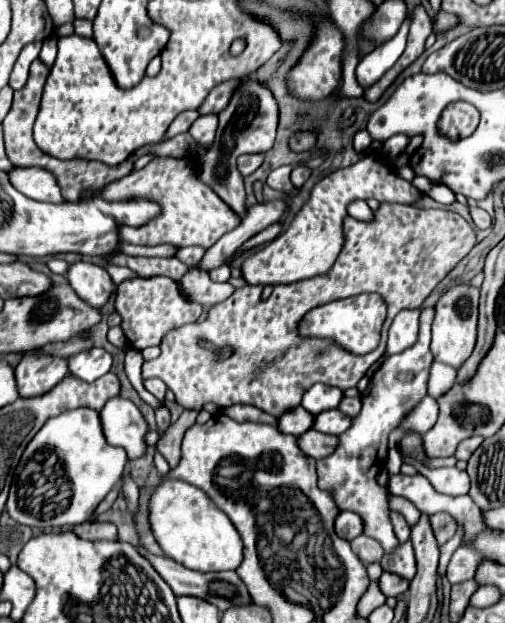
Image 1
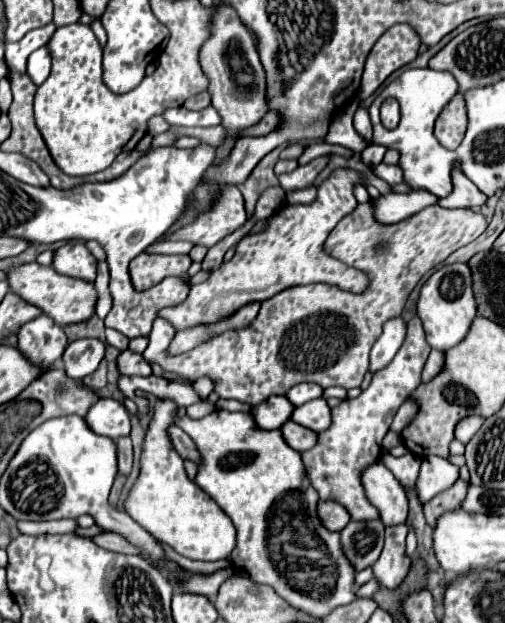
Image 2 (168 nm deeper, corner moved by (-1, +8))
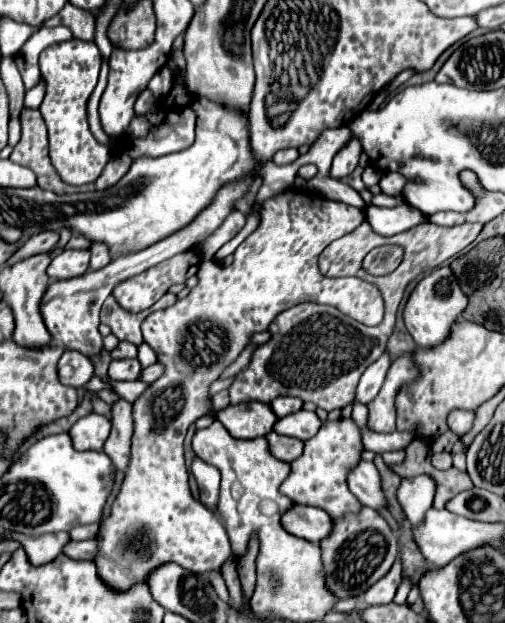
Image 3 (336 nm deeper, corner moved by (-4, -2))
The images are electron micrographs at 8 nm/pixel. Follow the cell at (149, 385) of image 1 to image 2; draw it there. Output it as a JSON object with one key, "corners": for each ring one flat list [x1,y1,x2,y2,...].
{"corners":[[124,350,118,356,118,370,124,376,150,376,152,374,152,368,144,360,144,356,136,354,132,350]]}

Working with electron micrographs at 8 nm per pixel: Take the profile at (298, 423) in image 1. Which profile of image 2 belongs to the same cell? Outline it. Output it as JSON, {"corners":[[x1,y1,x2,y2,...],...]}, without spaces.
{"corners":[[272,396,268,398,268,402,256,406,252,414,260,428,274,430,274,428,282,428,292,418,294,408,296,406,292,406,292,402,288,402,286,396]]}

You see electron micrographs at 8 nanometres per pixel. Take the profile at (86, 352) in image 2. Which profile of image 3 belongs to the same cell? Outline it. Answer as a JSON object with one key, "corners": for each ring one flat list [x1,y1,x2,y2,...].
{"corners":[[65,350,63,352,63,356,61,356,61,360,59,360,59,374,61,374,61,368,65,366,65,364,69,364,71,366,71,370,73,370,73,374,71,376,61,376,61,382,65,384,65,386,73,386,73,388,81,388,81,386,85,386,87,382,89,382,89,378,93,376,93,362,87,358,87,356,83,356,81,352,75,352,75,350]]}

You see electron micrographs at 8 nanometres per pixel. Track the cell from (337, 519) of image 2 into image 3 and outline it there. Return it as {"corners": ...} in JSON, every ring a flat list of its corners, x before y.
{"corners":[[293,504,281,516,281,526,289,534,309,542,319,542,323,536,329,536,331,524,333,524,331,516,327,516,327,512,323,512,321,508,313,508,313,506]]}

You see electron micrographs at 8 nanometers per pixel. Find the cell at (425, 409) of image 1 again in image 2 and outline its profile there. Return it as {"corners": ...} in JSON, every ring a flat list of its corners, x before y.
{"corners":[[406,398,404,404,398,408,398,412,396,412,396,416,394,416,394,422,392,422,390,430,394,430,396,434,400,434,400,432,404,430,404,426,408,426,408,422,414,420,414,416,416,416,418,410,420,410,420,408,418,408,418,402,414,402,412,398]]}

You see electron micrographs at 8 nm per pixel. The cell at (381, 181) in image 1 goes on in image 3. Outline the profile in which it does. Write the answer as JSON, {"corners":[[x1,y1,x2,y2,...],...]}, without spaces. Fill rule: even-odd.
{"corners":[[289,188,259,206,259,226,233,252,231,266,203,262,197,272,197,286,191,288,191,292,183,300,177,300,173,306,153,312,143,320,143,340,153,348,153,352,157,354,157,362,163,364,165,372,159,380,151,382,149,388,133,402,133,436,129,466,125,470,121,490,111,504,111,512,107,518,103,518,97,534,97,556,93,562,97,566,99,578,109,588,115,588,117,592,127,592,131,586,139,584,137,580,145,580,155,568,167,562,175,562,191,572,211,572,221,568,223,560,231,556,229,538,219,516,201,502,197,502,189,492,189,474,183,460,183,440,187,428,213,410,209,386,221,376,227,366,235,362,235,358,249,344,251,336,255,332,267,330,269,324,283,310,301,302,317,302,335,306,343,314,365,326,377,326,383,320,383,298,375,284,369,284,361,278,327,278,319,272,317,266,317,258,325,250,325,246,359,226,365,220,363,214,363,210,349,204,327,200,307,190],[129,536,139,536,139,550,129,548]]}

